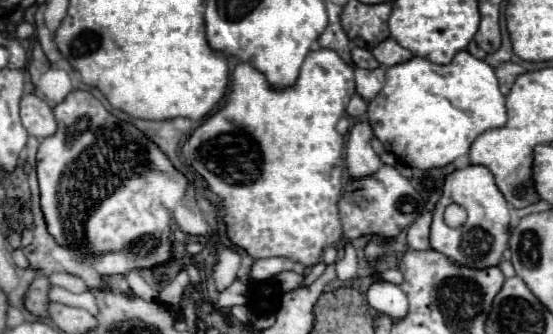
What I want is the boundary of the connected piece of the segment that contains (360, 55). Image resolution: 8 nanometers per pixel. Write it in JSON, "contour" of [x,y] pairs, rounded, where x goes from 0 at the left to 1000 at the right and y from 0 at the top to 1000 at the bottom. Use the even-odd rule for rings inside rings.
{"contour":[[[638,144],[638,150],[635,150],[635,168],[638,168],[642,198],[649,198],[649,204],[671,204],[671,210],[678,210],[678,204],[689,198],[689,192],[675,174],[671,150],[660,150],[660,144]]]}

